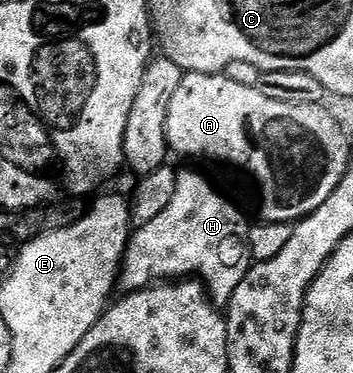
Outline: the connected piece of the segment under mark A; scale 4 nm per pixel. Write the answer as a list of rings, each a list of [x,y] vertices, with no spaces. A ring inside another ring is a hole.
[[[187,73],[173,93],[167,105],[167,116],[163,132],[166,135],[168,148],[179,155],[204,155],[207,159],[220,159],[223,163],[232,163],[235,167],[240,167],[243,171],[248,171],[255,178],[255,183],[259,186],[259,203],[263,206],[262,218],[268,223],[294,224],[296,221],[305,218],[319,204],[320,196],[315,195],[315,190],[319,187],[319,178],[323,175],[323,166],[327,163],[327,143],[326,141],[335,135],[335,119],[326,111],[326,106],[318,103],[306,103],[305,105],[289,105],[285,101],[272,101],[270,97],[265,97],[258,87],[249,85],[237,85],[237,81],[229,81],[226,74],[206,75],[205,73]]]

